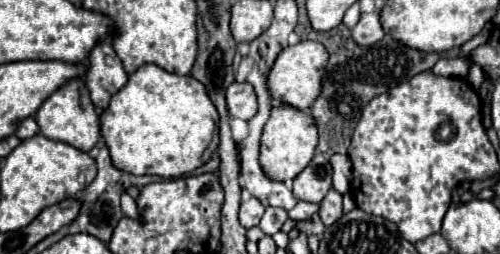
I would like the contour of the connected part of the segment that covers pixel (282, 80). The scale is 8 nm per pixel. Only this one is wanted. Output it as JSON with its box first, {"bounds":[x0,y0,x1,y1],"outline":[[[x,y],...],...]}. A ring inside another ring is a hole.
{"bounds":[267,41,329,111],"outline":[[[301,41],[297,45],[285,47],[279,53],[279,57],[269,73],[267,87],[269,87],[271,97],[279,99],[281,103],[287,103],[295,109],[307,111],[313,105],[313,101],[317,99],[317,95],[321,93],[321,79],[325,75],[327,59],[329,59],[329,53],[325,51],[325,45],[321,45],[317,41]]]}

